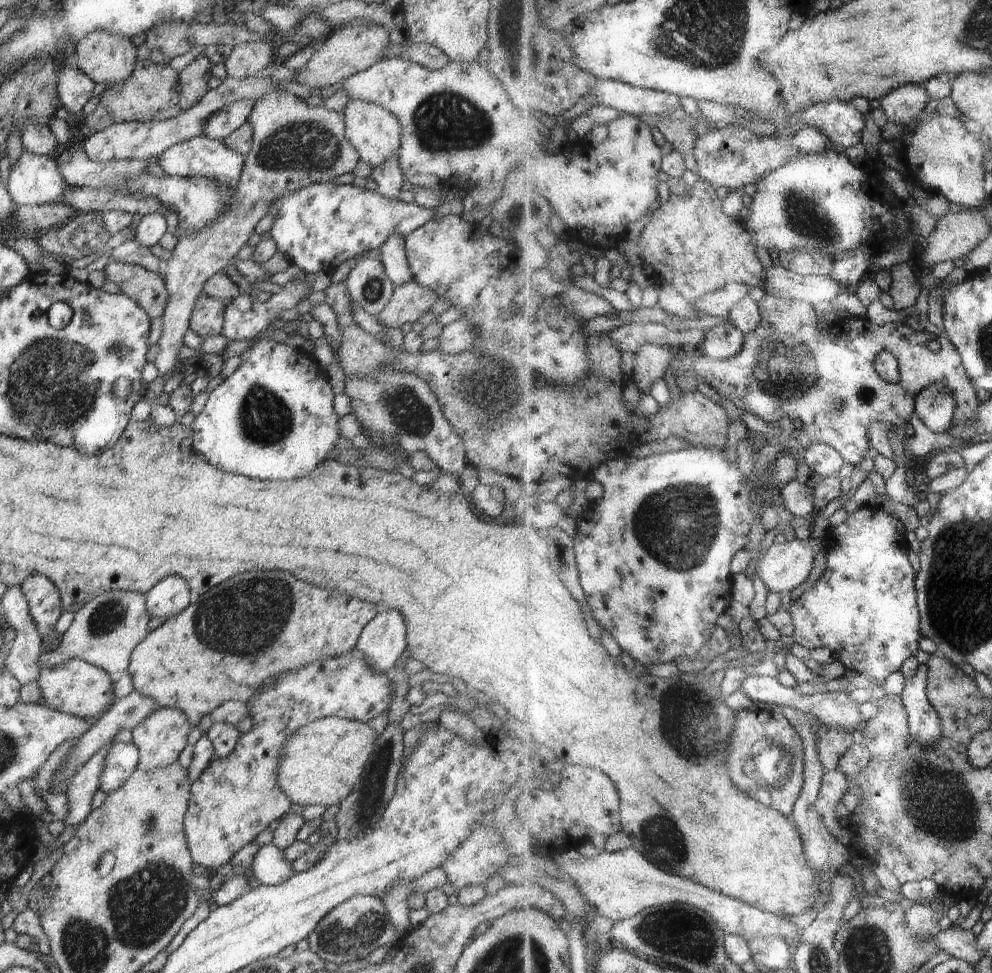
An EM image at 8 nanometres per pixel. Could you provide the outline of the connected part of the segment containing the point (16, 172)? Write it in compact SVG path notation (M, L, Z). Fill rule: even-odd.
M23 148L18 160L15 160L15 163L11 165L8 183L5 187L16 205L38 206L60 203L68 184L60 174L55 160L32 154Z

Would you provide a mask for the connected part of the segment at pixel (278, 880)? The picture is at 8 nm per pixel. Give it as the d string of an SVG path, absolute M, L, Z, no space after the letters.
M273 842L259 848L248 872L253 874L261 885L282 884L295 873L283 851Z

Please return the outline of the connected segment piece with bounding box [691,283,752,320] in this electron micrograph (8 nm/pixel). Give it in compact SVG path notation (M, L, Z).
M730 283L718 291L704 295L695 306L694 304L691 306L705 314L705 317L713 316L714 318L730 320L733 308L750 295L751 290L752 287L749 284Z

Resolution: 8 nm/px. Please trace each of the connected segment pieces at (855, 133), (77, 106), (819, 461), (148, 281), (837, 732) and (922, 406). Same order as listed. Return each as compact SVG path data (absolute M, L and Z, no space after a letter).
M851 102L815 104L802 114L800 120L808 127L825 132L835 146L858 146L864 138L866 118Z
M74 65L58 69L57 91L61 106L73 117L80 117L84 105L90 100L95 82L90 80L83 72Z
M828 443L813 444L803 451L801 458L822 476L839 476L840 470L848 463L842 453Z
M110 260L103 271L108 280L120 286L122 294L135 300L146 311L152 324L159 323L169 299L163 275L146 270L140 265L114 260Z
M824 725L820 731L819 749L826 768L838 768L840 760L855 743L850 731Z
M938 383L923 390L917 399L916 412L934 432L954 429L958 403L948 384Z

